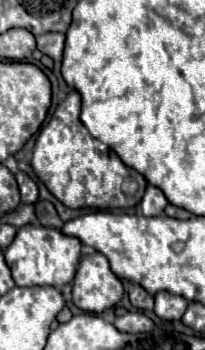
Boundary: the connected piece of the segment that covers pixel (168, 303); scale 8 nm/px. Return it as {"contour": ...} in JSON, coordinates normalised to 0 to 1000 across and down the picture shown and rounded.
{"contour":[[[776,831],[756,843],[756,900],[815,917],[883,911],[912,883],[912,860],[883,843],[844,843],[815,831]]]}

